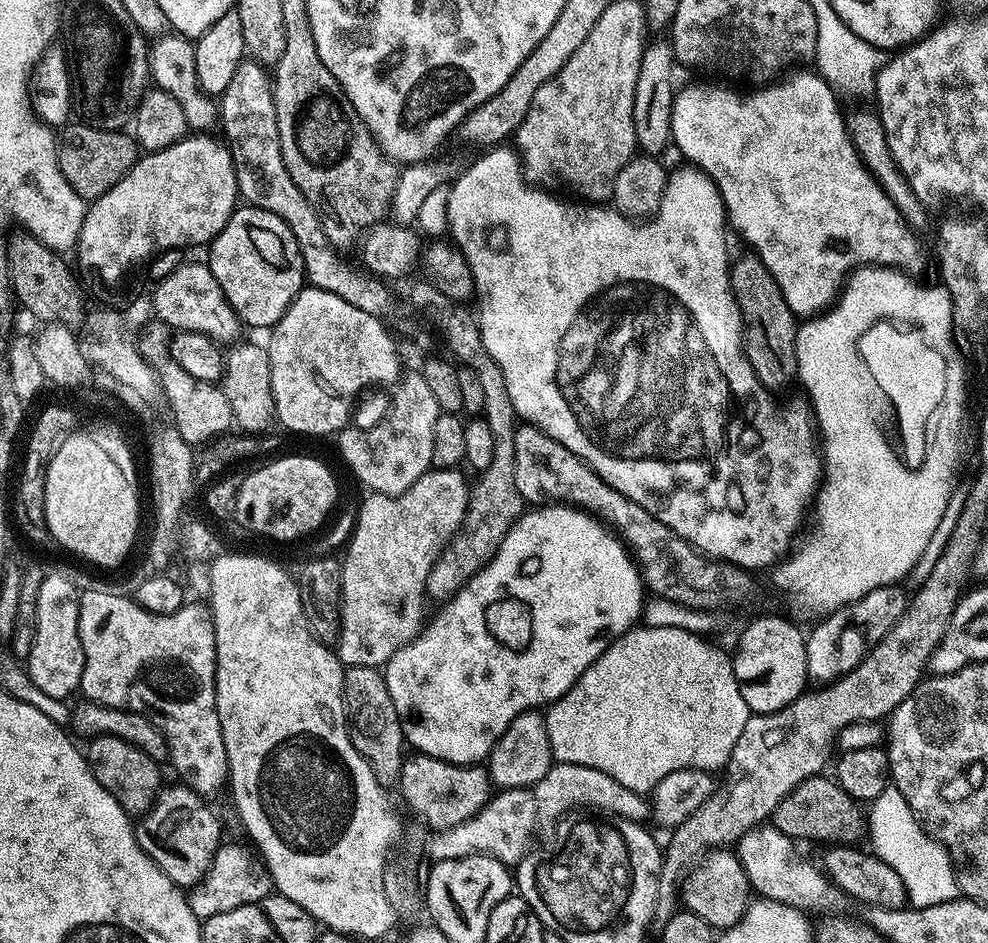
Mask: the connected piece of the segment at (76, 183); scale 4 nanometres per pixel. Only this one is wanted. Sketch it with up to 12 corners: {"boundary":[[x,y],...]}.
{"boundary":[[71,123],[59,166],[86,202],[136,164],[131,133]]}

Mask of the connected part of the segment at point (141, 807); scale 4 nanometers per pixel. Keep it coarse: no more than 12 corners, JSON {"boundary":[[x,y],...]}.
{"boundary":[[113,736],[87,741],[94,778],[129,817],[156,803],[161,765]]}

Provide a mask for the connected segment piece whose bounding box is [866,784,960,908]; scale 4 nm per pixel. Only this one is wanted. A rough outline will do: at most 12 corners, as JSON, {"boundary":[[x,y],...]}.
{"boundary":[[889,784],[869,808],[871,851],[909,903],[957,899],[948,851]]}

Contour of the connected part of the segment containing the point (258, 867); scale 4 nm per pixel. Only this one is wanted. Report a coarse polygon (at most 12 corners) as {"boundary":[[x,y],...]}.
{"boundary":[[221,843],[187,893],[201,922],[260,904],[272,875],[251,847]]}

